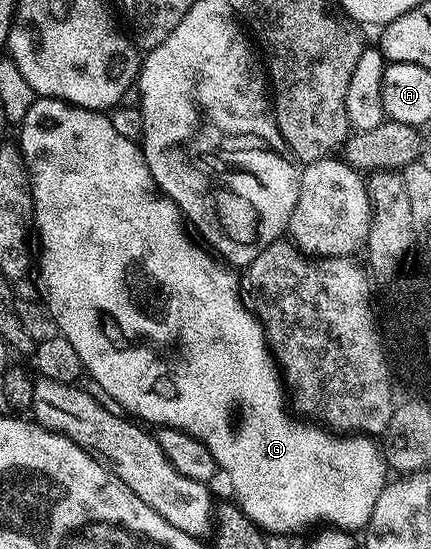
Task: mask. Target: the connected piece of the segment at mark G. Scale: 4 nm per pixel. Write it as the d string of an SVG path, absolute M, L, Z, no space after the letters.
M53 98L35 99L32 110L24 114L20 128L22 128L22 133L16 137L16 140L22 149L22 158L26 161L27 173L32 177L34 228L37 239L38 236L42 239L42 292L46 295L44 303L46 309L52 314L52 318L57 322L59 333L76 348L88 376L91 376L116 403L123 404L127 408L125 411L131 417L139 421L147 420L147 422L142 422L150 426L165 426L186 432L206 446L224 476L226 472L227 478L230 479L230 484L238 495L236 497L238 507L253 524L258 525L267 533L302 532L309 524L316 523L321 516L323 525L333 526L335 529L365 529L372 510L376 506L379 485L383 483L383 449L378 444L374 445L370 441L373 439L366 434L333 436L332 433L325 432L314 424L286 420L285 414L282 413L284 380L280 375L279 365L266 342L266 333L262 331L262 321L251 309L250 312L246 309L246 304L238 293L238 280L229 272L231 269L225 263L215 259L213 255L206 256L205 247L197 248L190 241L190 236L186 233L188 224L181 209L159 191L141 147L135 141L124 138L115 129L105 111L75 108L65 100Z

